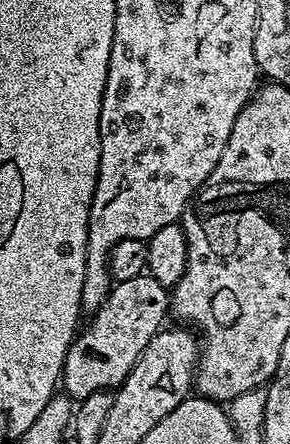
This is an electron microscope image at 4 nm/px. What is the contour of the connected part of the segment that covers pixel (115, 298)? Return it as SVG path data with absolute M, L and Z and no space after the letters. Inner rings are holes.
M144 275L115 281L105 303L101 303L96 313L90 314L88 321L91 322L88 325L86 322L71 342L63 364L62 392L72 399L82 399L122 385L137 359L141 359L141 351L149 347L149 339L164 328L163 316L166 318L168 313L169 289L157 283L157 279Z

